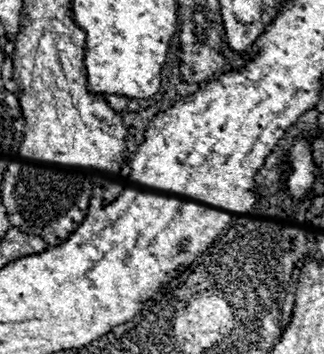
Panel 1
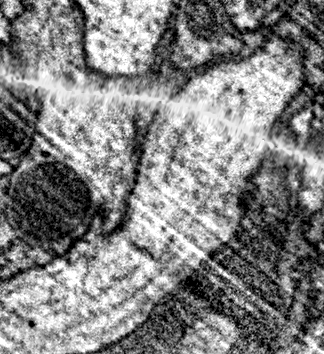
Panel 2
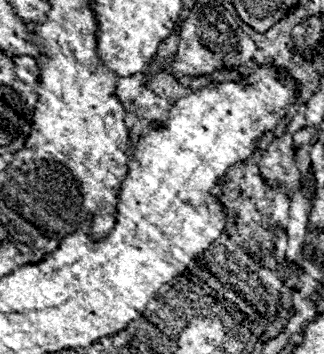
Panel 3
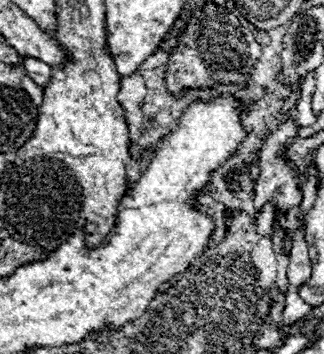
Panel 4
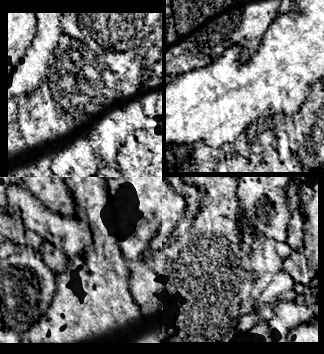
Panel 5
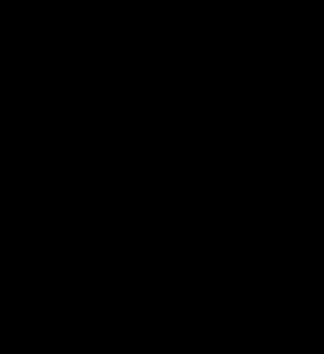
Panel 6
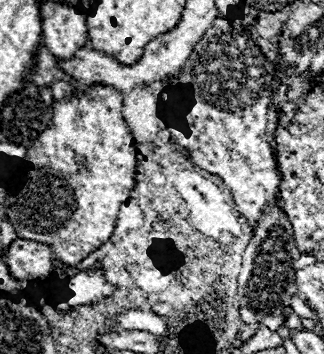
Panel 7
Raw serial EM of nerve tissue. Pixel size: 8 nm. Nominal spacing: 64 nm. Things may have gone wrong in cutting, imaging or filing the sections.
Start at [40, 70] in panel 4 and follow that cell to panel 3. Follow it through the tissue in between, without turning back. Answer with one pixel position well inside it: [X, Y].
[28, 68]

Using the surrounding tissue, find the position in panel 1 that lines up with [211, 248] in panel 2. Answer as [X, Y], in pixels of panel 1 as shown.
[206, 236]

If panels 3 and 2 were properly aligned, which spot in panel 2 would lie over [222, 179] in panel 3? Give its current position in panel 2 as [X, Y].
[229, 181]

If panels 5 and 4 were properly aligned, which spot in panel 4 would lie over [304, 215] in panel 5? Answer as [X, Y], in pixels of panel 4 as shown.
[314, 237]

